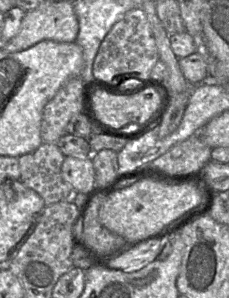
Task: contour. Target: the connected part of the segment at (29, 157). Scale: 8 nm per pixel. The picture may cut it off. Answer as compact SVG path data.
M42 144L34 152L18 157L20 181L35 191L45 206L70 200L74 194L62 177L65 157L56 144Z

